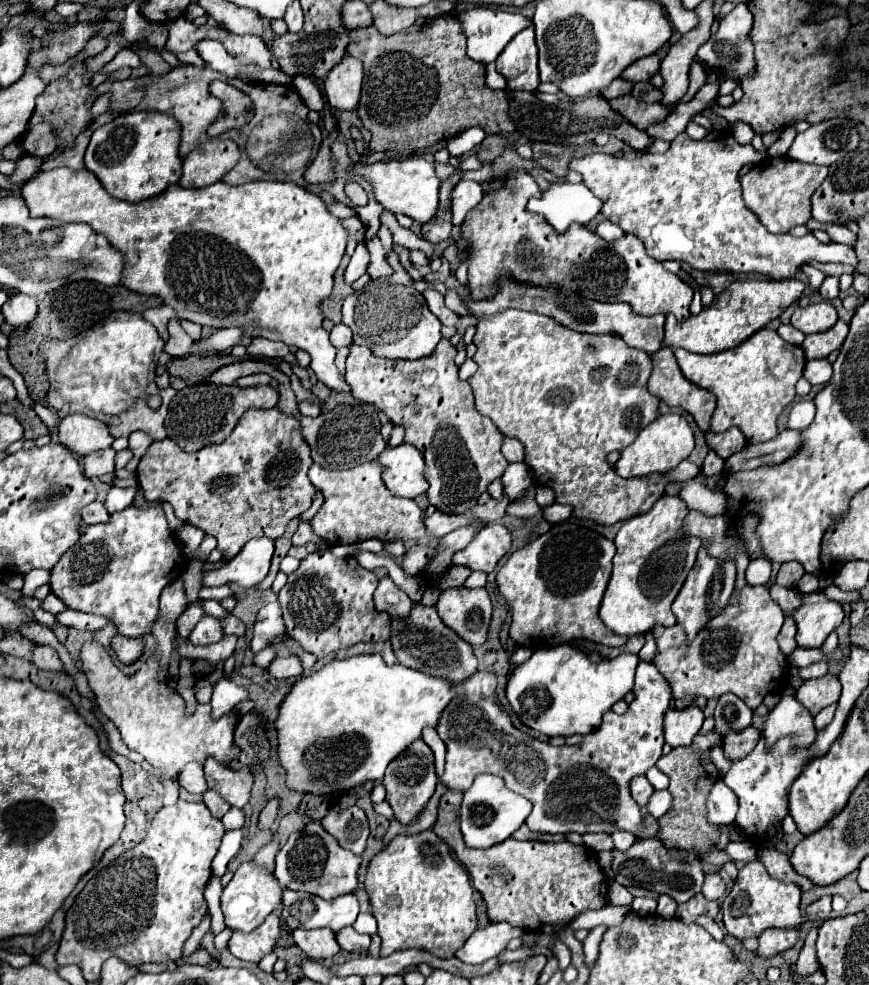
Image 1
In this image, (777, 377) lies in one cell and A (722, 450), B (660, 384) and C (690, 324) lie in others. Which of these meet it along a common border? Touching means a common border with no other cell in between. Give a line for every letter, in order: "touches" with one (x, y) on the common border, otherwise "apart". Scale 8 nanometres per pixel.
A: touches (729, 428)
B: touches (696, 386)
C: touches (721, 350)

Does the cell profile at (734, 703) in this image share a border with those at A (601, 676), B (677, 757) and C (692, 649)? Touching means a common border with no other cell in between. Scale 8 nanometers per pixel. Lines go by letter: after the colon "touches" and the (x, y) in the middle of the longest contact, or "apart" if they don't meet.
A: apart
B: touches (717, 733)
C: touches (738, 698)

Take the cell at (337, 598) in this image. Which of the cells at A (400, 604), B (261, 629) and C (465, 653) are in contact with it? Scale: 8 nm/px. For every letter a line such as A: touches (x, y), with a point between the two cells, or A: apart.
A: touches (374, 601)
B: touches (282, 618)
C: touches (389, 627)

